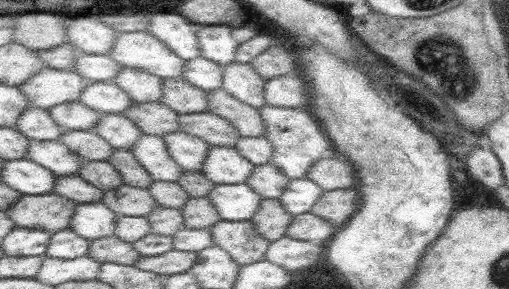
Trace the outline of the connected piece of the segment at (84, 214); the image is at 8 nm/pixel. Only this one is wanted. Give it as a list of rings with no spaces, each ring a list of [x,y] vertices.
[[[102,202],[76,204],[67,229],[87,240],[112,236],[115,217]]]

